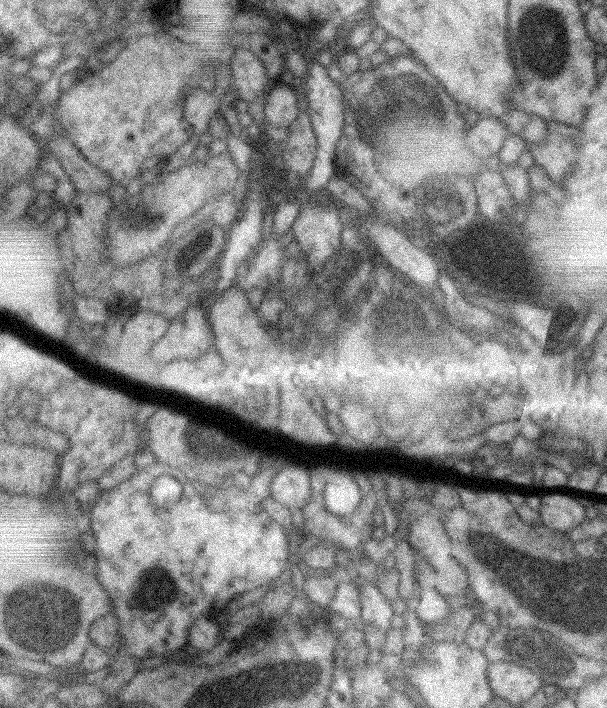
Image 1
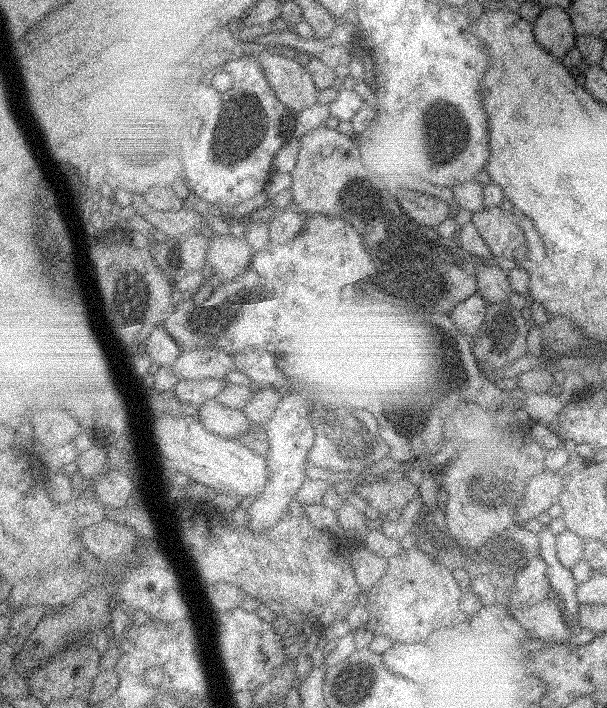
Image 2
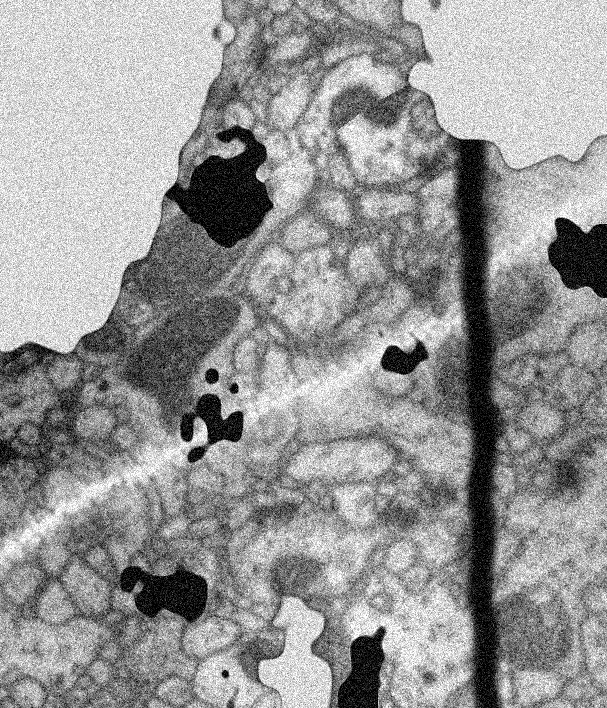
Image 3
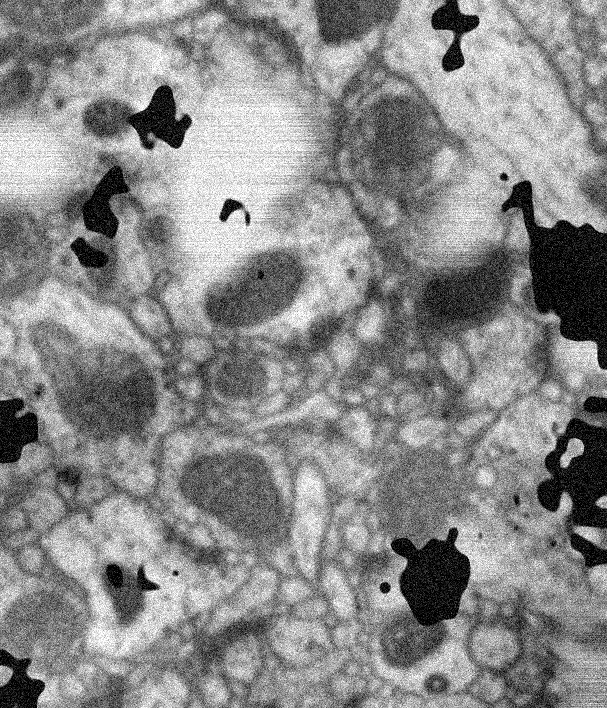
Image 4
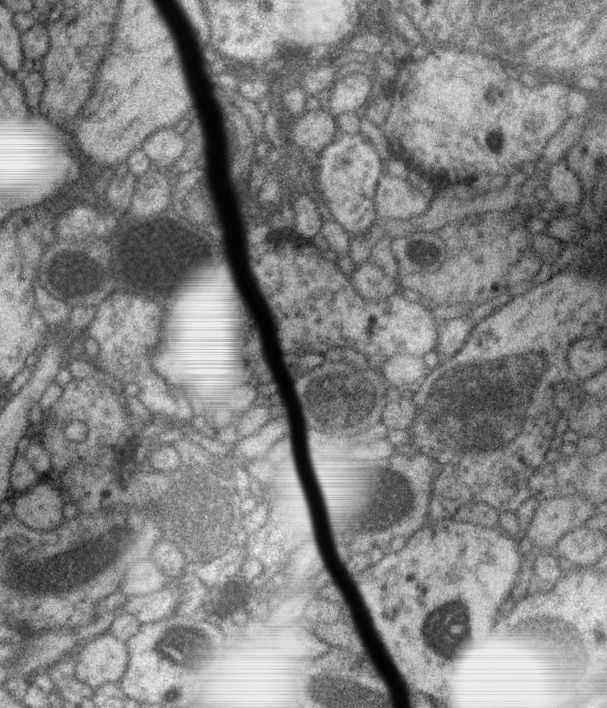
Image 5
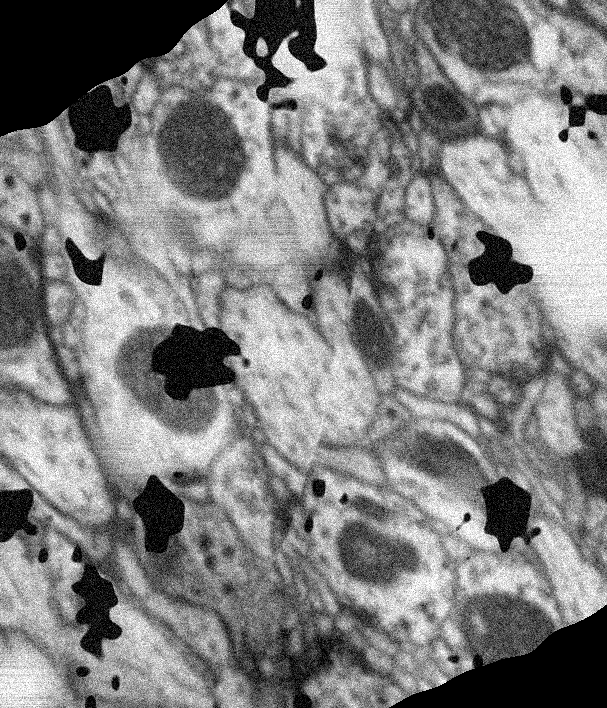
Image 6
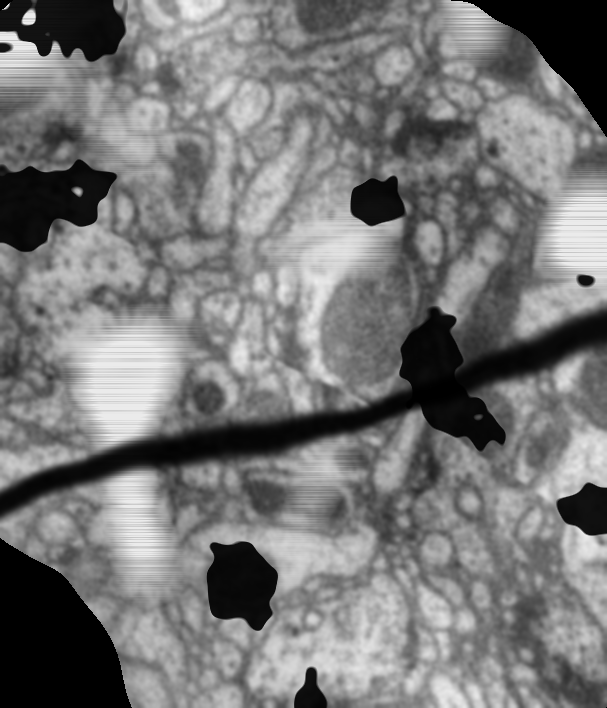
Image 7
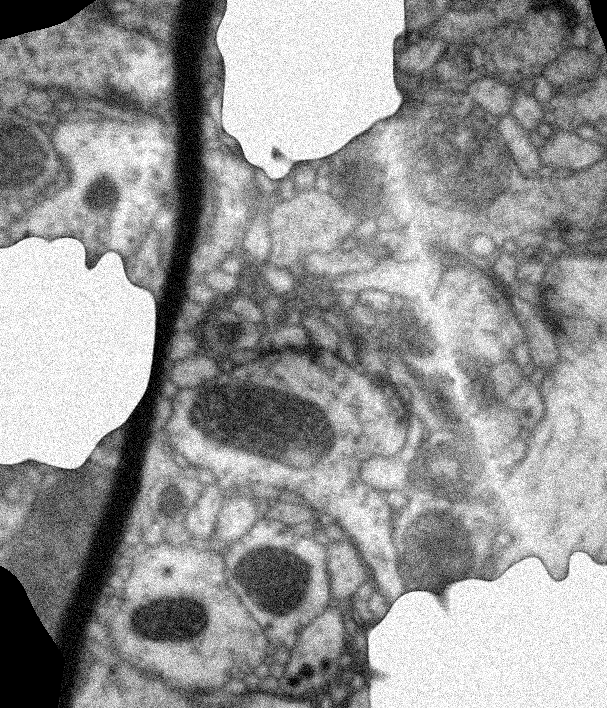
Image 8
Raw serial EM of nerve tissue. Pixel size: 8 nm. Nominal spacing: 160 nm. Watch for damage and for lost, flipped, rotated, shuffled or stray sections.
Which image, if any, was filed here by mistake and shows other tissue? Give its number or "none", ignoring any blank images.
6

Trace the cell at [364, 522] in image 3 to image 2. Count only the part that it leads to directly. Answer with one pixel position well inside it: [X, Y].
[289, 432]

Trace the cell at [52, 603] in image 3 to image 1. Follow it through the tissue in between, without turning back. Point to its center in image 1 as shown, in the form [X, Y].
[449, 580]

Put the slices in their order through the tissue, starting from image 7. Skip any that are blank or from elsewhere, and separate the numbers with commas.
7, 1, 5, 4, 8, 2, 3

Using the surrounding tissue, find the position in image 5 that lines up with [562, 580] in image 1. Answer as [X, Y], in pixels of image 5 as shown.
[40, 571]

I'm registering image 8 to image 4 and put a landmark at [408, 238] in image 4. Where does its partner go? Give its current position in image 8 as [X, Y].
[433, 464]

